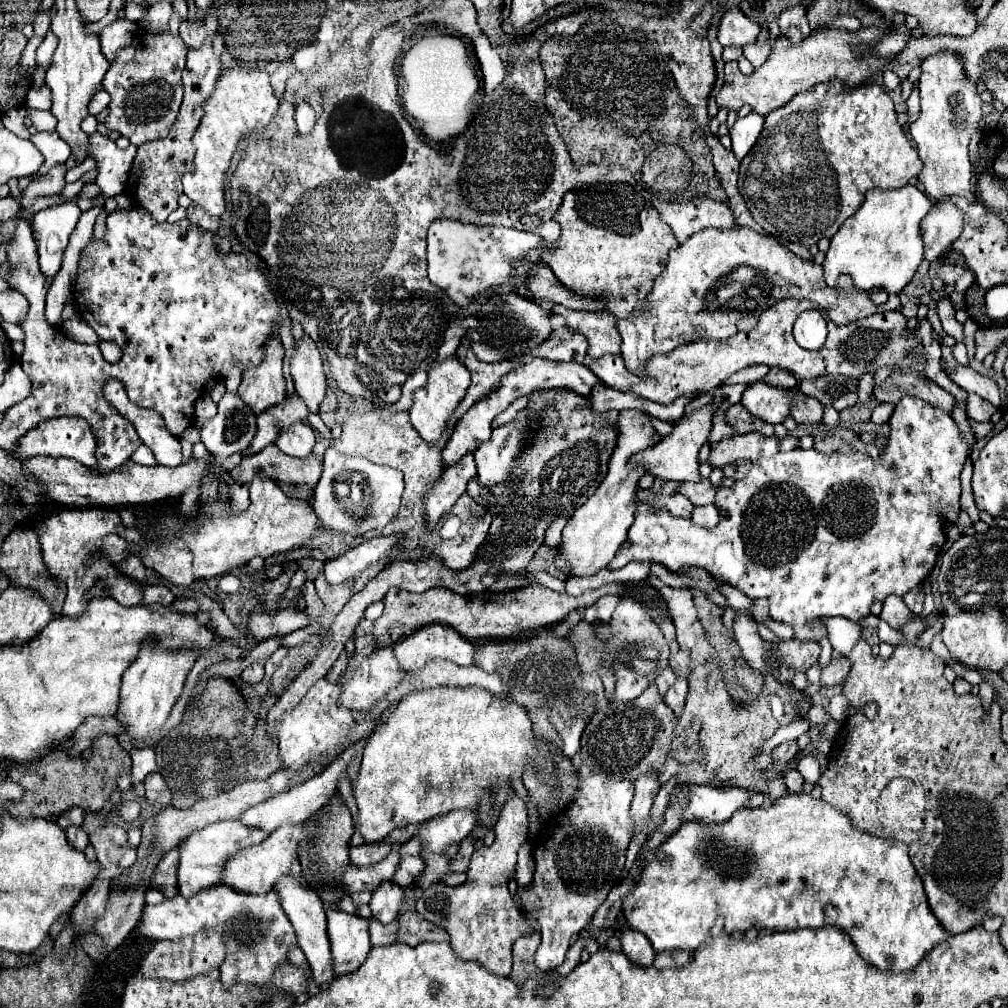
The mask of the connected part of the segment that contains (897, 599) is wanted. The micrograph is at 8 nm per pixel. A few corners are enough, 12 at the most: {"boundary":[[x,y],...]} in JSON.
{"boundary":[[901,596],[883,602],[879,614],[891,628],[901,630],[915,616]]}

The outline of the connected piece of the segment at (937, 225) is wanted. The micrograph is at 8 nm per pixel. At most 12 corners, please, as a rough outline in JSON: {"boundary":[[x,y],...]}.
{"boundary":[[937,202],[921,220],[925,260],[935,262],[959,238],[963,212]]}

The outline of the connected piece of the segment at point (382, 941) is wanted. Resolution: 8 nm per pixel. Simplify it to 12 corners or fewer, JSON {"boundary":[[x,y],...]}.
{"boundary":[[371,920],[373,946],[397,942],[399,922],[381,924]]}

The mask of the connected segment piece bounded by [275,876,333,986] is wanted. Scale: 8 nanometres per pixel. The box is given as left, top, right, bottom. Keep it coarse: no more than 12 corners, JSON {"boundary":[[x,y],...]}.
{"boundary":[[287,876],[275,886],[315,984],[333,980],[321,898]]}

